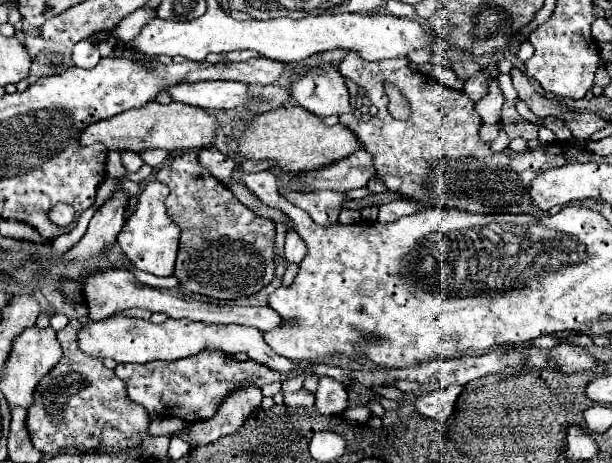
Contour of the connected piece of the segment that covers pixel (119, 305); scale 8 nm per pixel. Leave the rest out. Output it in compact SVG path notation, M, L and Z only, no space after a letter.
M106 270L92 274L90 278L84 280L84 294L90 310L92 320L102 320L112 314L118 314L128 308L146 308L150 312L164 312L170 318L188 318L192 322L204 322L204 324L242 324L242 326L252 326L258 328L260 332L274 330L276 326L284 324L284 318L278 318L272 308L244 308L244 306L216 306L216 304L206 304L206 302L196 302L190 296L178 292L178 290L168 290L168 288L152 288L146 284L140 284L136 276L128 270Z

